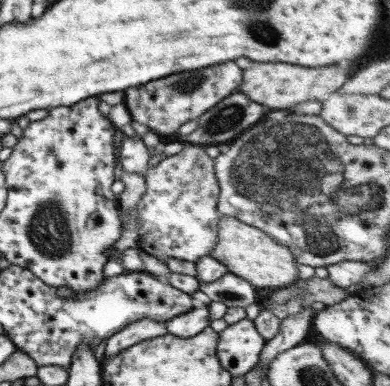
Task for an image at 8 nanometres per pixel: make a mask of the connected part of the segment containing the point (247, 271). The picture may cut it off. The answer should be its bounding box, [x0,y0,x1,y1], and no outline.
[211,215,299,290]

